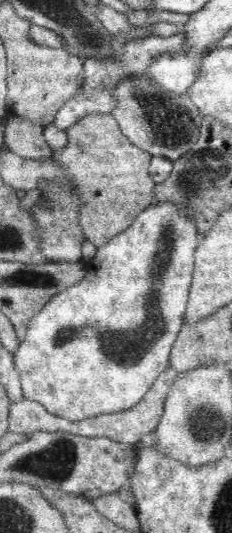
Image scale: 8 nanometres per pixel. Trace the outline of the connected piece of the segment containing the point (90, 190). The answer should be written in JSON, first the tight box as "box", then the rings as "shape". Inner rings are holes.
{"box":[52,113,156,247],"shape":[[[92,113],[78,119],[68,130],[68,144],[61,150],[53,151],[52,157],[58,168],[61,168],[63,178],[71,182],[79,200],[79,223],[84,238],[97,247],[105,245],[112,237],[126,230],[133,220],[151,205],[153,190],[156,186],[151,179],[149,166],[150,153],[130,143],[121,132],[118,121],[110,113]]]}

